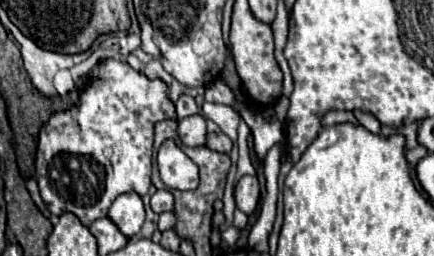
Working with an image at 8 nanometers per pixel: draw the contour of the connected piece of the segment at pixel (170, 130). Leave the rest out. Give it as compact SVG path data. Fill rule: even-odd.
M164 120L164 122L158 122L158 124L156 124L156 140L154 140L154 152L158 152L160 144L162 144L166 138L174 138L176 142L180 140L180 138L178 138L178 132L176 132L176 122L174 122L174 120Z

